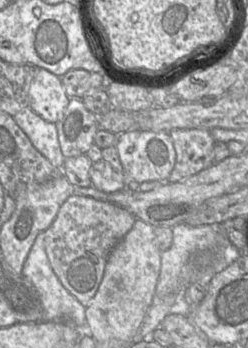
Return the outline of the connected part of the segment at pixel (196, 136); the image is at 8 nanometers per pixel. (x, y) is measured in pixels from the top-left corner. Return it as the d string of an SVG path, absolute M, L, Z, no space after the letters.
M173 129L169 132L176 161L167 182L184 180L214 163L215 140L207 129Z

